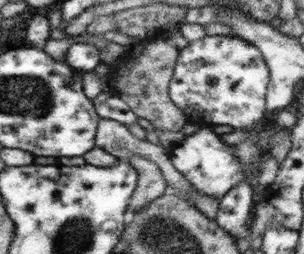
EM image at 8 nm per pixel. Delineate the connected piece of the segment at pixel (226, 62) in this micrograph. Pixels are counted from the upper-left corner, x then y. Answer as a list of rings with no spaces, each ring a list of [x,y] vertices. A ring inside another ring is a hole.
[[[206,35],[179,50],[169,83],[169,96],[189,123],[254,129],[264,117],[268,117],[268,83],[268,66],[262,52],[255,45],[236,36]]]

